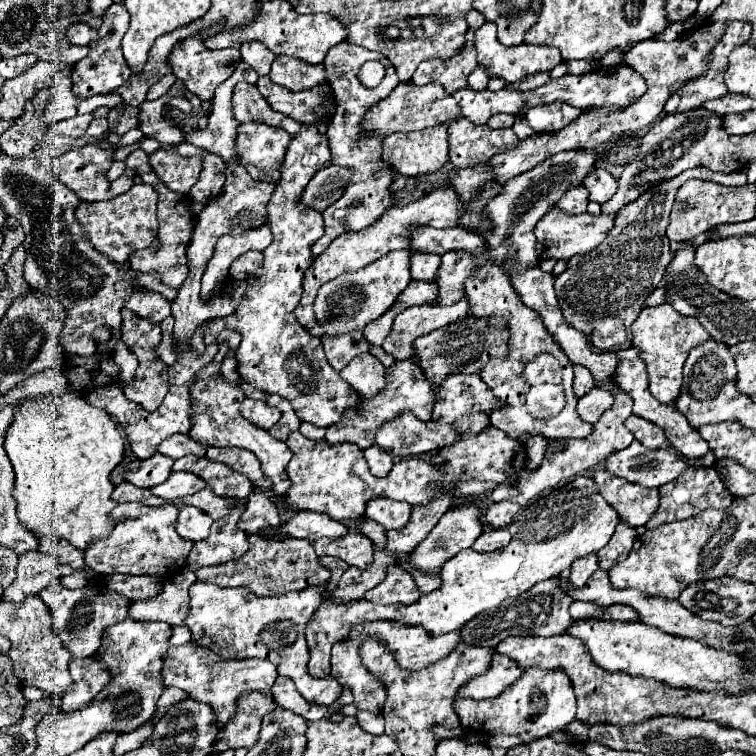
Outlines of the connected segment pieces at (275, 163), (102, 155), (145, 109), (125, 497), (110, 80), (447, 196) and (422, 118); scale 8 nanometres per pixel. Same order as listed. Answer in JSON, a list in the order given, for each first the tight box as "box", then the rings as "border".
[{"box":[234,123,292,181],"border":[[[240,123],[234,151],[240,165],[246,167],[252,179],[278,181],[290,139],[292,137],[284,129],[276,129],[266,123]]]},{"box":[56,145,134,201],"border":[[[84,145],[78,149],[70,149],[68,153],[64,153],[58,159],[56,171],[58,171],[60,183],[64,183],[68,189],[72,189],[78,195],[78,199],[82,199],[82,201],[108,201],[108,199],[128,191],[134,185],[131,177],[123,174],[112,182],[106,179],[106,171],[112,165],[112,153],[114,153],[114,147],[102,149],[98,145]]]},{"box":[140,95,184,145],"border":[[[164,95],[156,101],[144,101],[140,105],[140,131],[146,137],[154,137],[160,143],[168,143],[168,145],[180,145],[184,139],[184,133],[174,127],[172,123],[168,123],[161,113],[163,106],[175,96]]]},{"box":[112,483,166,507],"border":[[[120,483],[114,491],[112,491],[112,499],[116,503],[142,503],[142,505],[150,505],[150,507],[160,507],[166,501],[152,495],[150,489],[138,489],[132,483]]]},{"box":[72,3,130,97],"border":[[[112,3],[108,7],[108,11],[104,13],[104,23],[102,27],[98,29],[98,39],[92,41],[88,45],[88,55],[76,63],[76,69],[72,73],[72,91],[74,95],[78,97],[92,97],[92,95],[98,95],[98,93],[108,93],[108,91],[114,91],[116,87],[120,87],[128,77],[130,77],[130,67],[124,63],[124,57],[120,55],[120,41],[124,37],[124,33],[128,31],[128,11],[124,5],[118,5],[118,3]]]},{"box":[294,187,460,337],"border":[[[438,187],[434,189],[432,193],[424,195],[422,199],[406,205],[406,207],[392,207],[388,209],[374,225],[362,229],[362,231],[356,231],[356,233],[344,233],[340,237],[336,237],[328,249],[324,253],[320,253],[314,263],[306,269],[304,273],[304,293],[302,293],[302,299],[298,303],[298,307],[294,309],[294,315],[296,319],[300,321],[302,327],[306,327],[310,331],[310,335],[314,337],[320,337],[322,335],[322,325],[314,319],[314,311],[312,311],[312,303],[314,303],[314,297],[318,293],[318,289],[330,281],[330,279],[336,279],[338,275],[342,273],[348,273],[348,271],[356,271],[356,269],[362,269],[366,267],[368,263],[380,259],[382,255],[390,253],[390,251],[396,251],[396,249],[408,249],[408,227],[416,227],[416,225],[430,225],[430,227],[436,227],[436,229],[446,229],[446,227],[456,227],[460,219],[460,199],[456,195],[456,191],[452,191],[450,187]]]},{"box":[364,83,462,135],"border":[[[400,83],[386,99],[376,103],[368,115],[364,115],[364,131],[376,131],[376,135],[390,135],[394,131],[416,131],[434,127],[440,123],[452,123],[462,117],[462,111],[452,95],[444,91],[440,83],[428,83],[416,87],[414,83]]]}]

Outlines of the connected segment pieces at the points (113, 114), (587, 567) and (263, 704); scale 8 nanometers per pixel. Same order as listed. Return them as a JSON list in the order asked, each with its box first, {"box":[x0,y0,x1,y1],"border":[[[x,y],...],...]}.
[{"box":[106,103,138,135],"border":[[[125,103],[116,105],[110,109],[106,119],[110,123],[110,133],[124,135],[128,129],[138,127],[138,107],[132,107]]]},{"box":[570,553,598,587],"border":[[[596,553],[586,555],[582,559],[576,559],[570,567],[570,581],[574,587],[584,587],[586,581],[590,579],[590,575],[598,569],[598,557]]]},{"box":[212,691,278,751],"border":[[[244,691],[238,699],[236,713],[226,723],[224,737],[214,743],[212,751],[226,751],[226,749],[240,749],[252,747],[260,737],[262,717],[268,711],[274,711],[278,703],[272,699],[272,693],[260,695],[260,691]]]}]

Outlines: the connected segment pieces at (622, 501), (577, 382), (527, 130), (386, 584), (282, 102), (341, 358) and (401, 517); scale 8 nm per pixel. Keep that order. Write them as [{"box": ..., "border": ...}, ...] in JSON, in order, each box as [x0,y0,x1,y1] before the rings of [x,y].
[{"box":[594,469,660,527],"border":[[[606,469],[596,471],[594,481],[598,485],[600,495],[604,495],[604,499],[612,503],[612,507],[616,507],[622,521],[626,521],[632,527],[644,525],[658,509],[658,499],[660,499],[658,489],[648,489],[630,483],[622,477],[612,475]]]},{"box":[574,367,594,397],"border":[[[574,367],[574,395],[582,397],[594,387],[592,373],[586,367]]]},{"box":[512,117,535,139],"border":[[[516,117],[512,129],[519,139],[535,135],[535,131],[527,124],[524,117]]]},{"box":[364,563,420,605],"border":[[[394,563],[392,567],[388,567],[386,579],[382,583],[378,583],[374,589],[366,591],[364,595],[368,601],[372,603],[380,603],[380,605],[388,605],[388,603],[416,603],[416,599],[420,597],[420,589],[416,587],[412,575],[402,569],[398,563]]]},{"box":[256,77,328,125],"border":[[[260,77],[256,87],[260,89],[260,93],[264,95],[264,99],[270,103],[270,107],[274,111],[284,113],[298,123],[314,125],[314,123],[318,123],[318,117],[324,113],[328,87],[314,87],[310,91],[292,93],[292,91],[272,83],[270,77]]]},{"box":[320,331,370,371],"border":[[[350,331],[340,337],[320,337],[320,339],[322,339],[324,351],[326,351],[326,359],[336,371],[340,371],[354,357],[358,357],[370,349],[370,343],[364,341],[362,331]]]},{"box":[364,497,412,529],"border":[[[376,497],[368,501],[364,517],[374,519],[376,523],[384,525],[386,529],[402,529],[410,519],[410,509],[412,507],[408,503]]]}]

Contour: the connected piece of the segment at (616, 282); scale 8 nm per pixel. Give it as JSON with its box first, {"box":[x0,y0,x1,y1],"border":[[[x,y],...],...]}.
{"box":[554,167,746,351],"border":[[[698,167],[698,169],[688,169],[670,181],[656,183],[656,187],[650,187],[644,195],[628,203],[616,215],[614,229],[606,235],[604,243],[588,251],[588,255],[576,255],[568,259],[566,271],[556,277],[556,285],[554,285],[556,297],[560,303],[562,315],[570,327],[576,327],[582,333],[588,333],[590,327],[586,327],[586,323],[600,317],[612,317],[612,319],[600,319],[600,323],[594,323],[590,341],[596,349],[616,351],[620,347],[627,349],[632,345],[631,325],[638,319],[648,295],[654,289],[658,289],[664,269],[672,261],[674,253],[666,237],[668,215],[672,211],[674,195],[678,187],[688,179],[704,179],[704,181],[716,181],[720,185],[740,187],[746,183],[746,171],[712,173],[710,169]]]}

